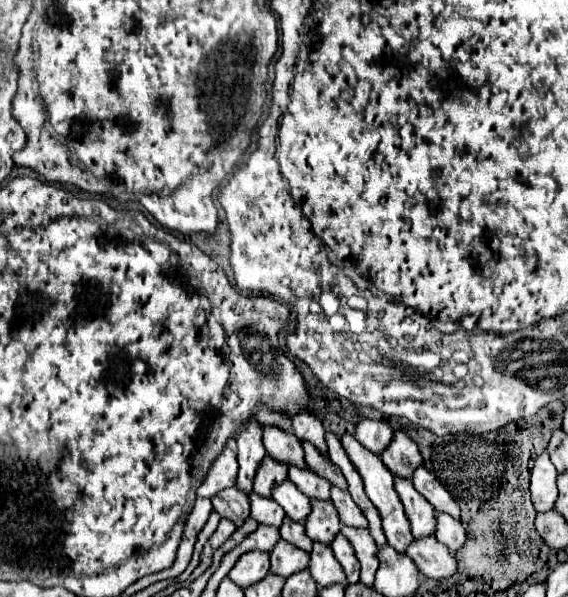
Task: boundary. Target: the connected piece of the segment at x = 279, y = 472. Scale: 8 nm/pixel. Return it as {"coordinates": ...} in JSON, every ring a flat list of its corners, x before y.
{"coordinates":[[267,456,267,460,263,460,263,464,259,466,259,472,255,476,253,492,263,498,271,498,271,490,275,486,283,484,285,480,287,480,287,468,283,468,283,464,275,464,275,460,271,460,271,456]]}

